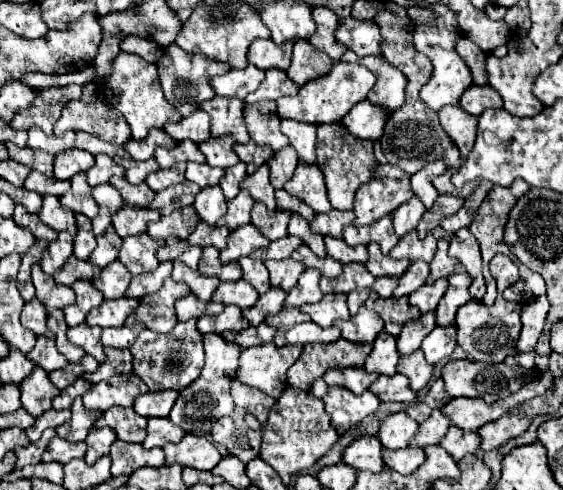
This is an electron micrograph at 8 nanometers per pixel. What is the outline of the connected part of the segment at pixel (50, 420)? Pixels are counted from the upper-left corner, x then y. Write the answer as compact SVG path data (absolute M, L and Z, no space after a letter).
M49 410L49 412L45 412L45 414L41 414L37 420L35 420L35 424L33 424L33 428L29 428L29 432L27 432L27 438L29 438L29 442L37 442L39 440L39 436L41 436L41 432L45 430L45 428L57 428L57 426L61 426L61 424L67 424L71 420L71 412L69 410Z

